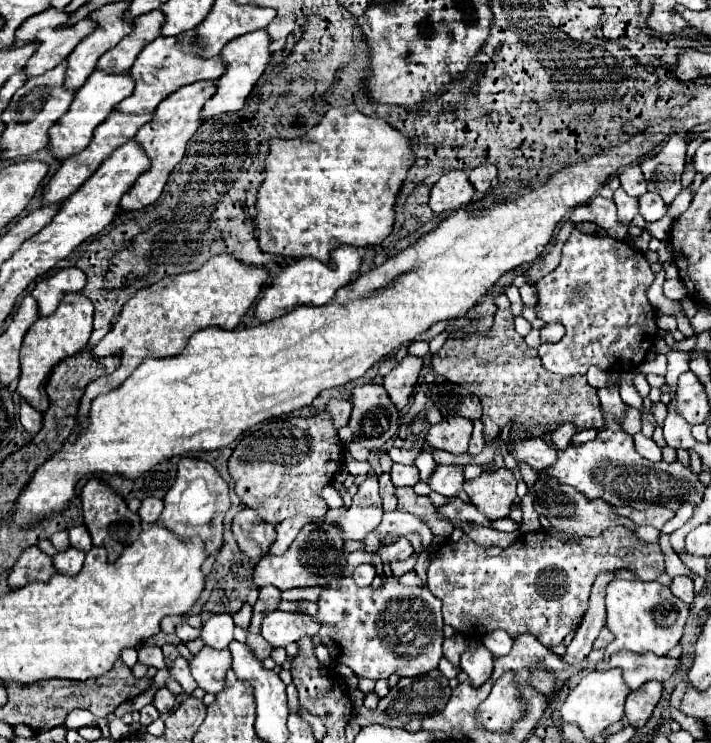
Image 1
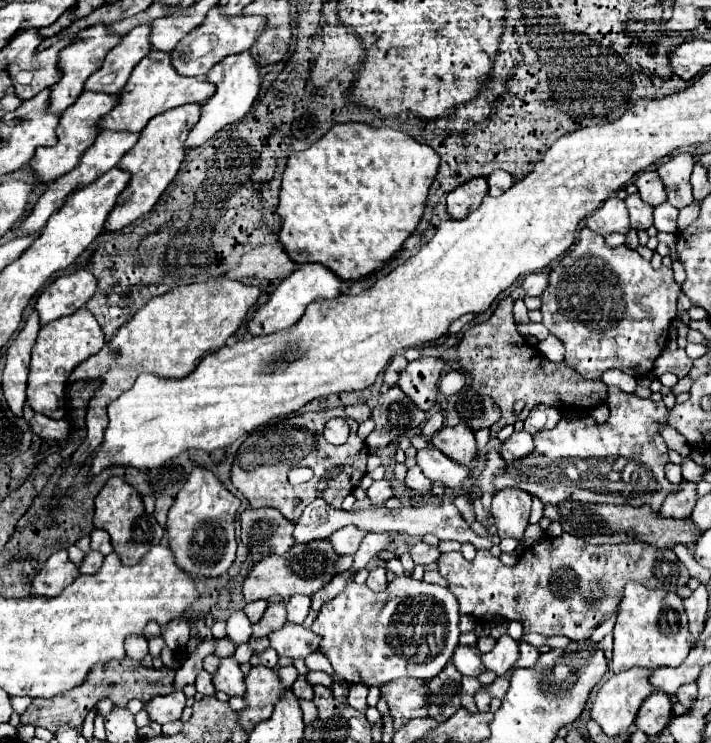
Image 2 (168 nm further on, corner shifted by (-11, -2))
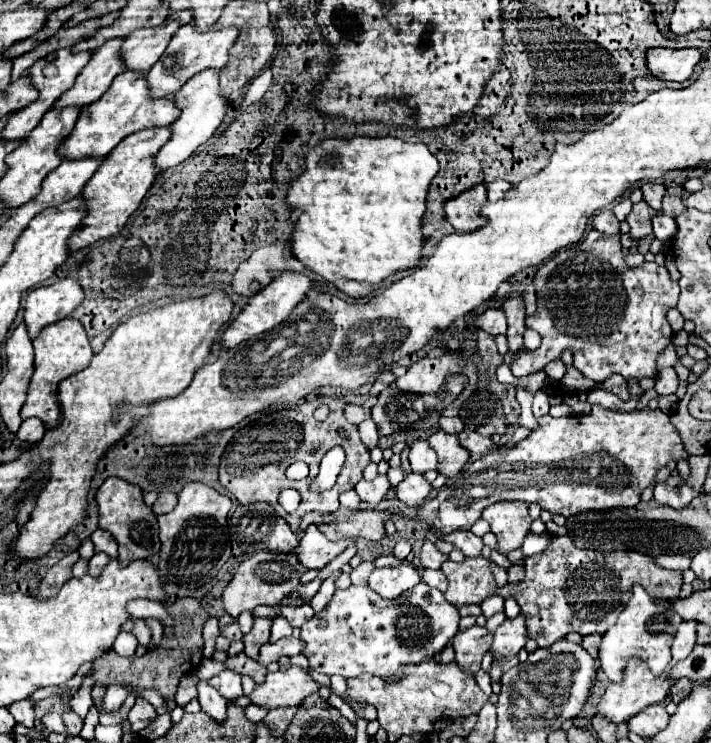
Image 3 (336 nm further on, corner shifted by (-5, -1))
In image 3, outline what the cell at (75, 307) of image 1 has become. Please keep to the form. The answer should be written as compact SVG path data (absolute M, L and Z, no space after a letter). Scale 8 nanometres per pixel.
M65 318L65 320L59 320L57 324L45 326L41 330L41 334L33 340L33 346L35 346L35 372L29 382L27 400L25 400L25 406L21 408L21 416L23 418L37 416L43 420L43 424L47 428L55 428L61 422L59 402L55 396L57 384L63 378L83 370L85 364L89 364L89 360L93 358L93 350L91 350L89 338L85 334L85 326L75 318Z

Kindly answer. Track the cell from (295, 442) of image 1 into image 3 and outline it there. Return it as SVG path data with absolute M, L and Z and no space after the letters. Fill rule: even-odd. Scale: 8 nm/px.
M321 396L321 398L313 400L313 402L305 402L305 404L295 406L295 408L275 410L275 412L269 410L259 420L243 426L241 430L235 432L233 440L229 442L229 446L225 448L225 452L221 456L219 482L239 500L239 504L247 506L247 504L253 504L257 500L263 500L263 502L271 504L277 514L281 512L281 516L289 522L289 526L293 530L299 526L301 518L311 510L335 512L339 508L339 494L355 488L355 484L361 480L363 468L369 464L369 450L359 440L357 426L353 426L353 424L349 424L345 420L343 408L345 408L345 402L341 398L337 400L337 398ZM319 404L329 406L329 416L327 416L325 422L317 422L315 416L313 416L313 412L317 410ZM339 430L343 430L345 436L341 436ZM333 446L341 446L347 452L347 464L343 466L343 470L341 470L341 474L337 478L337 484L327 492L309 492L309 484L317 476L321 458ZM295 460L303 460L305 464L309 464L309 476L305 480L291 482L291 480L285 478L285 468L289 464L293 464ZM285 488L295 488L301 494L301 504L293 514L283 512L281 504L277 502L279 492L285 490Z

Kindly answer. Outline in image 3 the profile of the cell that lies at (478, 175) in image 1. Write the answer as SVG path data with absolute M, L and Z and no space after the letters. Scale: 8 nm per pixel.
M493 180L493 182L489 182L487 184L487 194L489 194L489 200L491 202L497 202L501 196L505 196L505 192L509 190L511 186L505 182L505 180Z

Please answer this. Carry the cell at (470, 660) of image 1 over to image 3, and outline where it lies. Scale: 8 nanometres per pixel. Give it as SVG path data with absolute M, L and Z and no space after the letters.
M517 616L515 620L505 620L493 634L491 644L491 656L493 658L513 658L527 642L527 630L523 616Z

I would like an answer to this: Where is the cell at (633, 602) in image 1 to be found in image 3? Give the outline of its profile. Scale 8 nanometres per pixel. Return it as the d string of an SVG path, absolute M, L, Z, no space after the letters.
M633 584L631 600L625 604L617 622L603 634L599 646L599 660L607 678L611 682L621 682L621 672L625 668L627 658L631 656L637 656L643 662L647 662L653 674L663 674L671 662L671 642L679 624L681 624L681 616L673 612L673 604L669 600L651 598L641 588L641 584Z

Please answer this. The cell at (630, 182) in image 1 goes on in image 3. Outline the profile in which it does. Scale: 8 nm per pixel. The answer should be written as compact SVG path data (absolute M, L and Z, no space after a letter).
M645 182L641 186L641 192L643 192L643 198L645 202L653 208L653 210L661 210L661 200L663 200L663 194L665 194L665 186L659 184L659 182Z

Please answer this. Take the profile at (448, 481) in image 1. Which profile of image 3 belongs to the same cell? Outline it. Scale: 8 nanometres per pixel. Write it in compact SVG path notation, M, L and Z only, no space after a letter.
M415 440L411 444L409 462L411 462L411 470L417 472L417 474L425 474L429 470L437 470L437 454L427 444L427 440Z

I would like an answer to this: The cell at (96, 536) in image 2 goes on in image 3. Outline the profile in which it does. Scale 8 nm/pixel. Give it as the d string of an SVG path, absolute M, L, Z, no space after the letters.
M95 530L91 534L91 540L95 544L95 552L105 552L109 558L117 558L117 542L113 540L113 536L109 536L107 530Z

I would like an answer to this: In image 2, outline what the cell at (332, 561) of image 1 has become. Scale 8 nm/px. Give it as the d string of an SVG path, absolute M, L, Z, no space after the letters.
M325 539L305 545L295 545L285 555L267 555L261 561L257 561L249 571L243 583L243 599L251 603L259 599L269 599L271 595L281 595L283 599L289 599L295 593L313 595L333 577L333 565L337 559L339 555L335 555L335 551L331 549L331 545L327 545Z

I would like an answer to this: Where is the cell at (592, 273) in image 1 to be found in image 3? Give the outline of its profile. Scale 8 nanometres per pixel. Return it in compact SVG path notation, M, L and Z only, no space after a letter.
M589 230L585 238L573 248L561 250L545 260L545 264L539 266L533 284L537 288L537 312L527 316L527 328L537 330L543 340L535 352L521 354L513 362L511 372L515 376L527 376L531 372L543 370L545 364L559 358L563 350L571 350L575 368L585 378L595 382L603 382L611 374L621 374L625 380L645 376L653 378L657 374L657 354L671 342L673 336L665 314L679 300L679 284L671 282L665 266L643 262L637 268L629 268L621 252L619 238L603 238L599 232Z

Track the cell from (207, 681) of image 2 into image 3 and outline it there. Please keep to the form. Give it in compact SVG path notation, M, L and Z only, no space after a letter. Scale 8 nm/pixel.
M199 680L199 684L197 684L197 692L199 692L197 700L199 700L201 708L203 708L211 718L223 722L225 716L227 716L227 714L225 714L227 700L225 700L223 696L219 696L219 692L217 692L207 680Z

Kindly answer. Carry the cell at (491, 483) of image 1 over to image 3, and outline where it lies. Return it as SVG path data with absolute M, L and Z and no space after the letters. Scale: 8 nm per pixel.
M525 502L491 504L485 508L483 518L491 524L491 532L497 536L497 546L503 554L521 548L521 542L531 526L531 516Z

